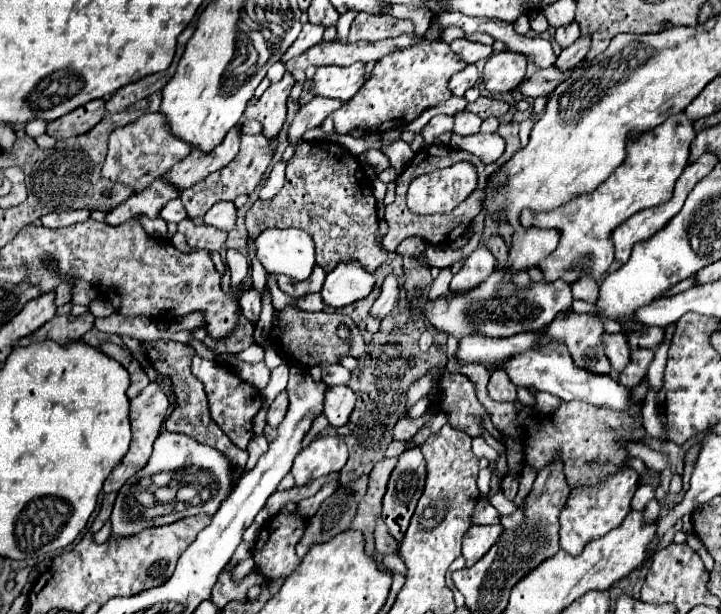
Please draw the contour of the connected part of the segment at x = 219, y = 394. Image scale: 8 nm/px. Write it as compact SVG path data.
M198 355L192 359L192 373L204 383L204 389L208 395L208 405L210 405L210 415L212 415L214 423L234 441L234 445L246 449L248 441L254 437L252 419L262 407L262 393L258 389L254 389L252 385L244 383L224 363L206 361Z

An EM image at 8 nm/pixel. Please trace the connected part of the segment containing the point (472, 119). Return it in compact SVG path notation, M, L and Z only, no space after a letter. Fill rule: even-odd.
M458 111L454 115L454 127L458 135L474 135L480 129L482 119L472 111Z

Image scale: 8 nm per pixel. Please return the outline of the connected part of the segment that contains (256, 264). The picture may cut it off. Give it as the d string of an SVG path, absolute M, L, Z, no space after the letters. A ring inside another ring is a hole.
M247 238L246 245L247 256L251 262L251 279L254 285L254 288L258 289L262 293L262 289L265 287L267 273L264 270L261 263L255 256L254 245L252 245L252 239Z

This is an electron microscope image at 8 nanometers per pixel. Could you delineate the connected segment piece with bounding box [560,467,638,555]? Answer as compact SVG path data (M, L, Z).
M622 467L614 475L606 477L606 481L594 487L576 487L562 513L560 513L560 547L570 555L582 553L584 545L606 535L614 525L620 525L624 517L630 513L630 501L638 489L638 473L632 467Z

